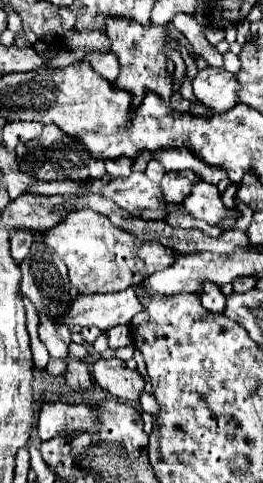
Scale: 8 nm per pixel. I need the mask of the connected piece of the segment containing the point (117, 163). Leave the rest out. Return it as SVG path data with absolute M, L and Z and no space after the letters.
M114 158L106 162L106 172L112 176L128 176L132 172L132 160L130 158Z

